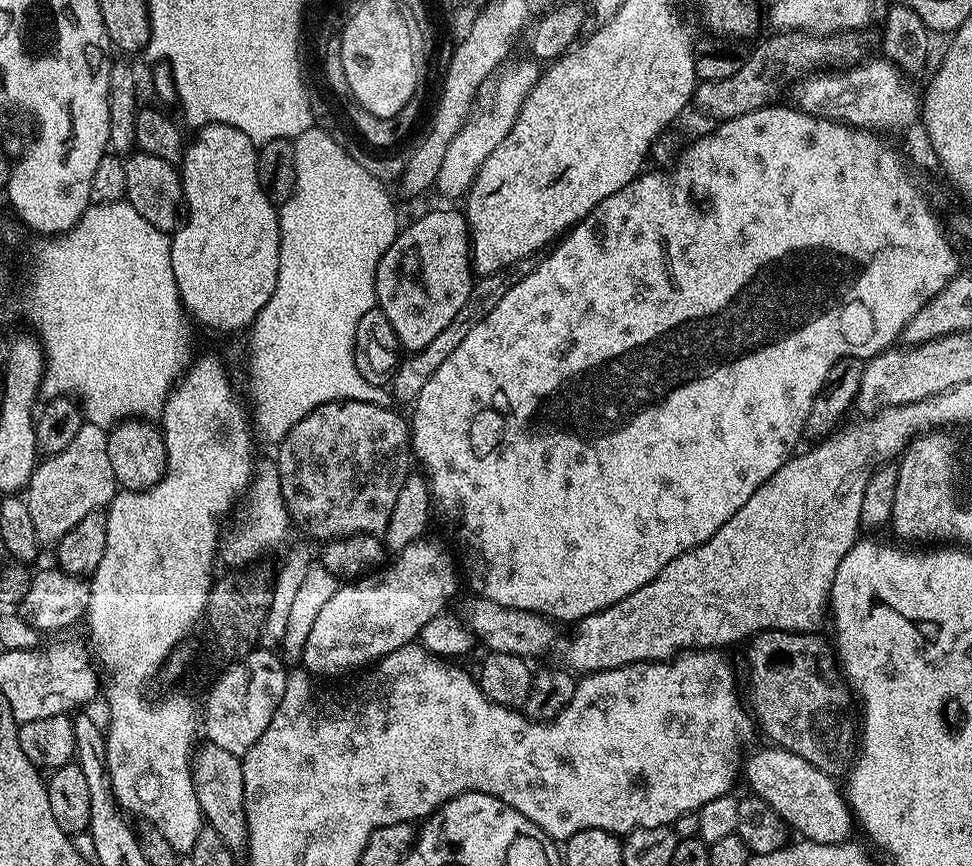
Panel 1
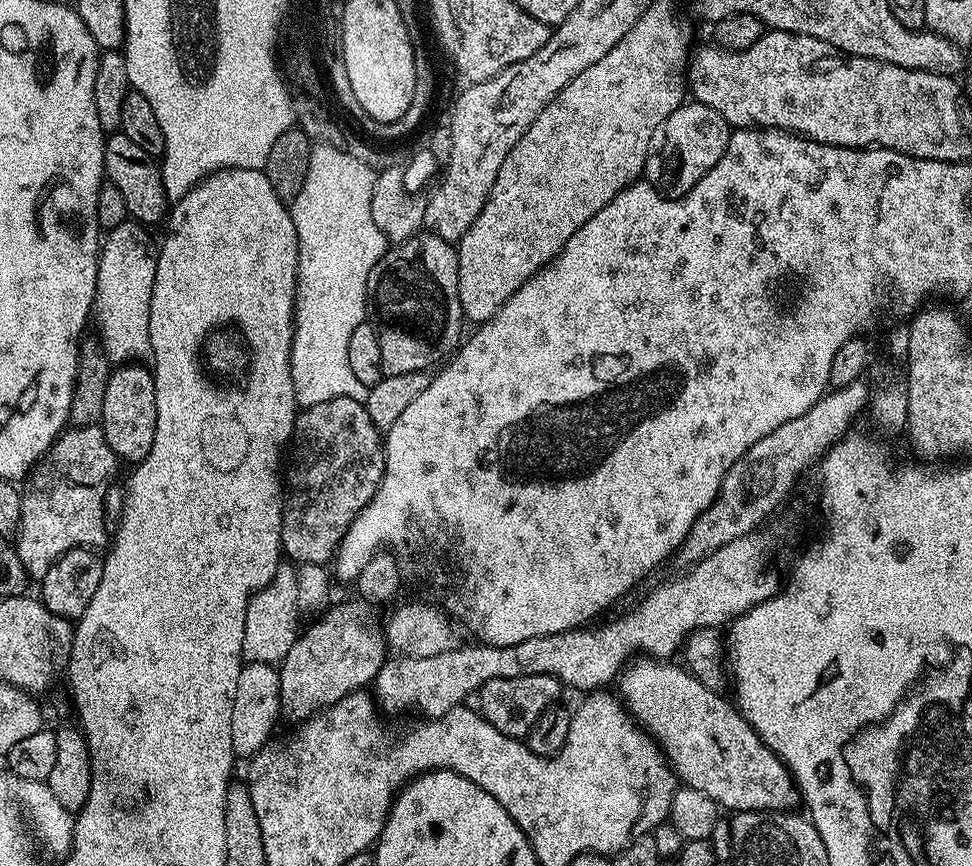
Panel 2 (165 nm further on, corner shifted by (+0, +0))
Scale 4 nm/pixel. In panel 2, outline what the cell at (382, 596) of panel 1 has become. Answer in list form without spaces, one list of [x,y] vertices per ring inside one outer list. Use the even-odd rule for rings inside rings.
[[[356,600],[334,605],[321,620],[314,621],[308,629],[305,627],[279,663],[280,714],[285,721],[309,720],[317,712],[351,692],[367,689],[375,681],[386,659],[386,641],[371,610]]]

